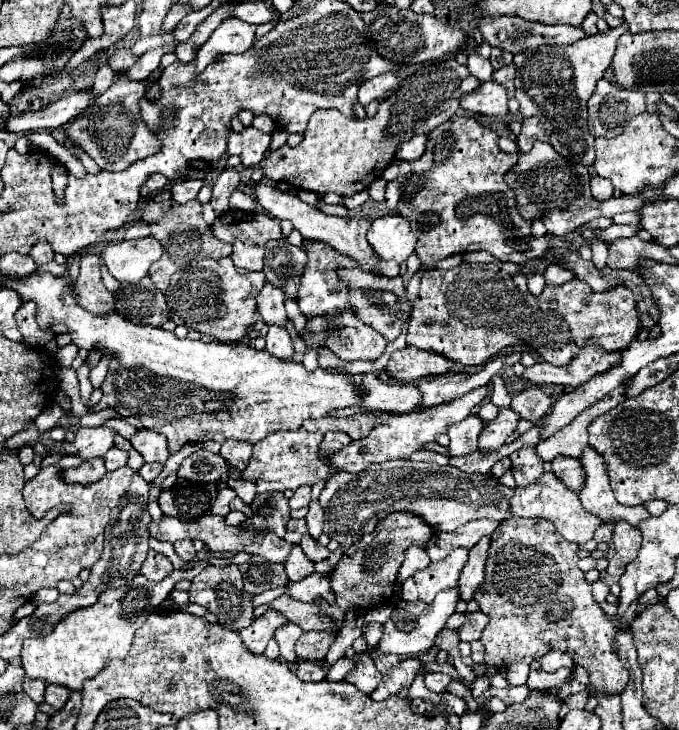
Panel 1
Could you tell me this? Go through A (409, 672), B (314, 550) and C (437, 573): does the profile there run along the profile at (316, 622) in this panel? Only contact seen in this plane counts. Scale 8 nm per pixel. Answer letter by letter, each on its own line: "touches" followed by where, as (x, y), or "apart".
A: apart
B: apart
C: apart

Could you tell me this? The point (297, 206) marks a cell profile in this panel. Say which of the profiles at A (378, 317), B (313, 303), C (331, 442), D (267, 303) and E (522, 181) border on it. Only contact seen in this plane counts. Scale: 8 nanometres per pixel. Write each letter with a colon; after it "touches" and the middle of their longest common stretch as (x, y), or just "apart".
A: touches (366, 270)
B: touches (336, 249)
C: apart
D: apart
E: apart

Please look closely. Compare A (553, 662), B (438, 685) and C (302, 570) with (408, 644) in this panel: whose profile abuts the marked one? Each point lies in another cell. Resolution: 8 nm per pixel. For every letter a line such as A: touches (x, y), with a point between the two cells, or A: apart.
A: apart
B: apart
C: apart

